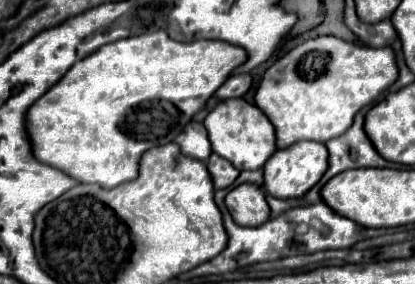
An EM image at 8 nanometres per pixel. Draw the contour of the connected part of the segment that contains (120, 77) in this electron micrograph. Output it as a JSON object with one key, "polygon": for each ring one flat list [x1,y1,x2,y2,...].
{"polygon":[[164,30,106,44,76,62,58,84,28,108,26,134,32,144,32,154,42,164,60,168,82,184,114,188,130,182,138,176,140,156,154,146,170,144,244,60,246,52,240,46,220,40,176,42]]}

